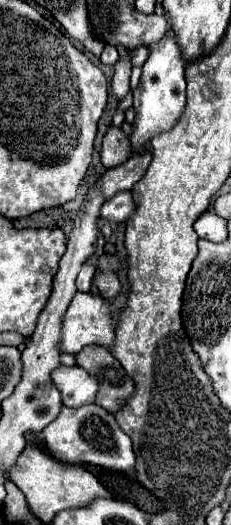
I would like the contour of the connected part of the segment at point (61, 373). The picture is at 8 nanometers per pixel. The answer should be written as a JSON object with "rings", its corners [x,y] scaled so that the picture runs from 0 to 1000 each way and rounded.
{"rings":[[[260,697],[225,709],[225,724],[268,750],[277,773],[364,773],[416,762],[424,724],[338,697]]]}

